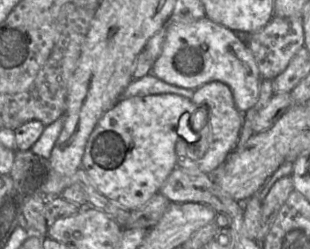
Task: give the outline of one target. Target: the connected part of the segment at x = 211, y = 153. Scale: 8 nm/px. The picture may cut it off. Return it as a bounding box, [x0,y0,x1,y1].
[176,81,243,173]

